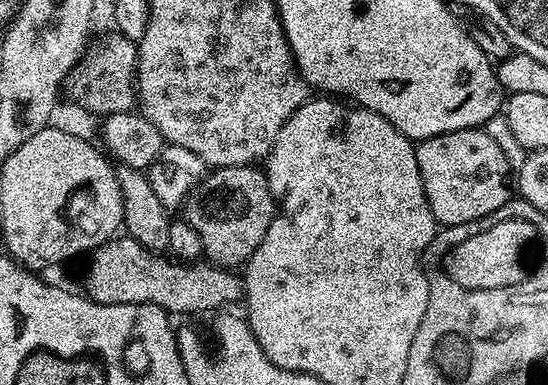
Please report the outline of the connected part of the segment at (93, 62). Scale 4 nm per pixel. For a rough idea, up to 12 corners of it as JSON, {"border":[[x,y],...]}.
{"border":[[109,30],[62,85],[97,118],[133,111],[137,41]]}

